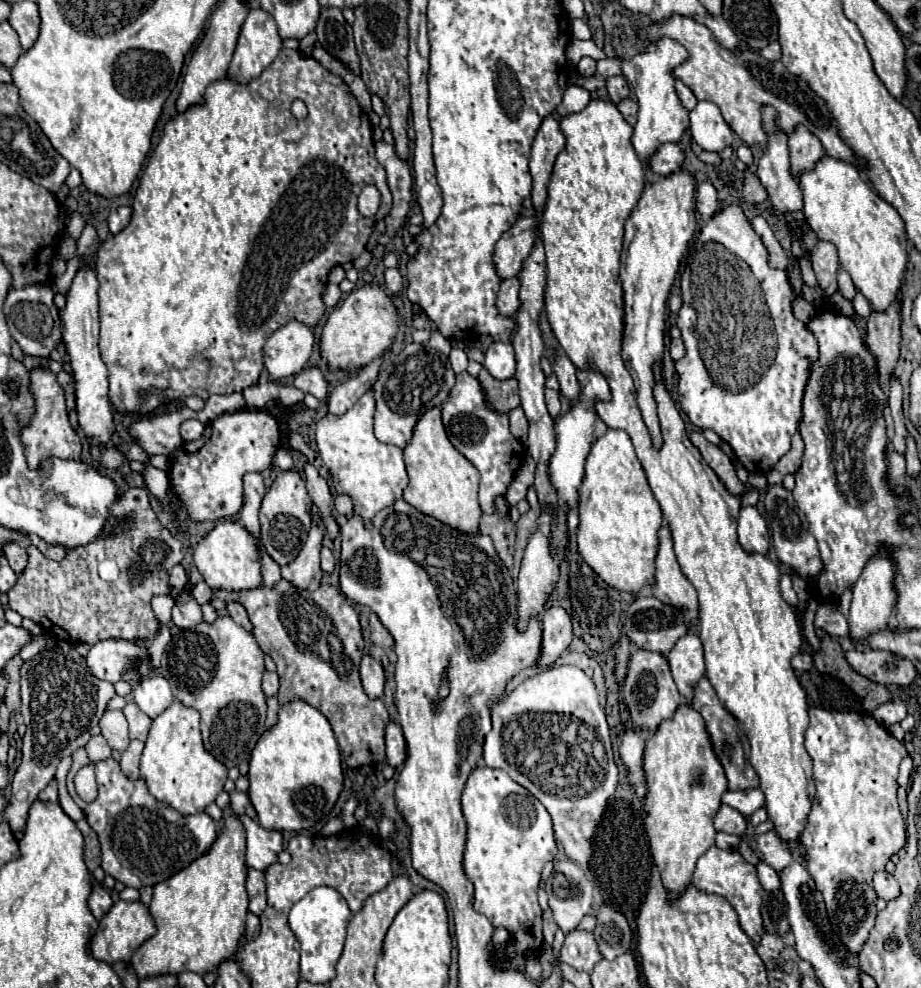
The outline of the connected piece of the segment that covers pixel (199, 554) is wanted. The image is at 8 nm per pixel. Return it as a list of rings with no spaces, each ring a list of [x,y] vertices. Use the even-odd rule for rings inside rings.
[[[231,519],[217,521],[215,527],[193,547],[193,559],[205,583],[213,589],[245,591],[259,587],[263,583],[261,553],[257,539],[239,521],[231,521]]]

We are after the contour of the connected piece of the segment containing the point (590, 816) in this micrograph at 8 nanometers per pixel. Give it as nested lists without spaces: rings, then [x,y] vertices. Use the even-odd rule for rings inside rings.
[[[549,667],[521,683],[515,691],[511,691],[497,705],[493,705],[491,723],[493,729],[485,737],[483,745],[483,761],[487,763],[487,767],[507,771],[513,781],[533,793],[549,811],[555,837],[563,843],[567,857],[587,865],[593,853],[589,839],[593,839],[597,823],[605,811],[605,803],[615,793],[619,781],[619,767],[613,759],[605,709],[599,703],[593,679],[585,675],[579,667]]]

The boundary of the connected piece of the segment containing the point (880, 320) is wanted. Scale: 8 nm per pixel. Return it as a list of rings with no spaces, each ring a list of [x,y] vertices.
[[[895,303],[885,313],[871,313],[867,319],[865,343],[877,363],[877,375],[881,387],[887,387],[893,379],[899,361],[899,325],[901,305]]]

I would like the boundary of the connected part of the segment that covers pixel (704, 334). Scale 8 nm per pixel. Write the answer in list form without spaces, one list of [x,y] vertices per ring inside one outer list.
[[[727,205],[721,211],[717,211],[701,229],[699,237],[695,239],[691,253],[689,253],[691,261],[687,261],[687,271],[689,277],[681,277],[681,295],[683,295],[683,307],[679,309],[677,315],[677,327],[681,329],[681,339],[685,343],[685,357],[679,359],[675,363],[675,369],[679,373],[679,405],[683,409],[683,413],[689,417],[689,421],[701,429],[713,429],[721,439],[725,439],[737,459],[741,461],[741,465],[749,471],[749,473],[761,473],[767,475],[773,465],[791,449],[791,435],[797,431],[799,421],[801,421],[801,411],[803,411],[803,395],[805,395],[805,385],[809,379],[809,367],[813,361],[819,359],[819,347],[817,347],[817,339],[815,335],[809,331],[807,323],[799,321],[793,315],[793,301],[795,301],[795,291],[793,285],[789,281],[787,271],[781,269],[773,269],[769,265],[769,251],[763,243],[763,239],[755,233],[755,229],[751,227],[751,221],[745,217],[743,209],[739,205]]]

